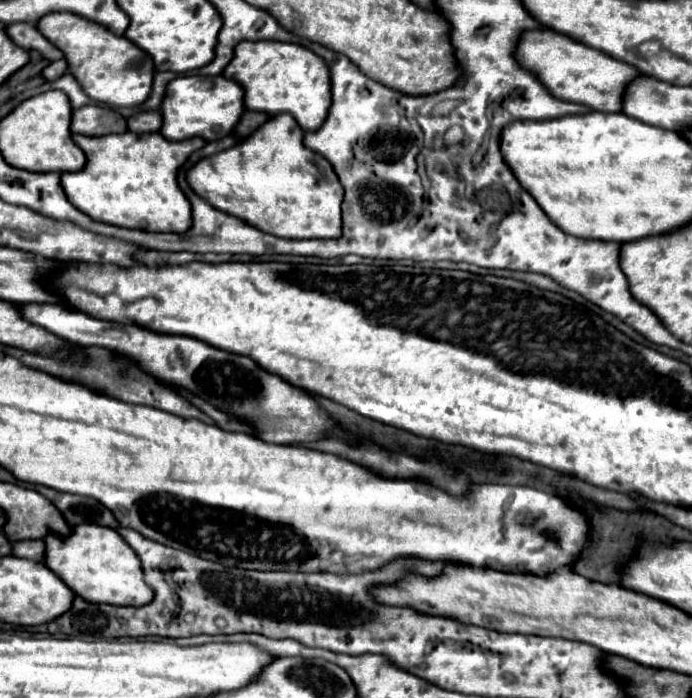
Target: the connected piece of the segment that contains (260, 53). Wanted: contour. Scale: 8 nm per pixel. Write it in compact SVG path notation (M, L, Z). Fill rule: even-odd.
M273 40L239 42L233 60L221 74L237 80L237 84L245 90L247 110L265 112L269 116L289 112L293 118L297 118L305 132L317 130L325 122L325 114L331 106L331 80L327 64L299 44Z

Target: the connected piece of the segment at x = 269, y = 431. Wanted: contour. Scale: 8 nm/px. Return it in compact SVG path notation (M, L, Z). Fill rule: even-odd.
M15 304L21 318L33 322L57 334L59 338L79 344L79 346L103 346L113 352L125 354L137 362L141 368L153 374L155 378L191 390L195 396L205 398L213 406L219 406L225 412L253 418L259 428L259 436L265 442L291 444L291 442L313 442L319 440L325 430L329 430L331 416L319 408L319 404L307 396L303 390L291 386L283 378L269 374L259 364L247 356L237 356L213 348L201 340L189 336L169 336L157 334L153 330L133 326L133 324L115 324L91 318L83 312L65 310L65 306L53 304Z

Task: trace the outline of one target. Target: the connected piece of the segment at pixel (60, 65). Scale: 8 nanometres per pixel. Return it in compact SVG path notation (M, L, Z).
M55 60L55 62L51 62L49 66L43 68L41 76L43 76L45 80L57 80L65 70L67 70L67 62L65 62L65 60Z

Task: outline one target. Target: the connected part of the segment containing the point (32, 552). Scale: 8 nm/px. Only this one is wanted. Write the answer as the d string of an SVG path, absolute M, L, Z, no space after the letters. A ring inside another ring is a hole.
M21 540L13 542L13 556L17 558L29 558L35 562L43 562L45 558L45 544L41 540Z

